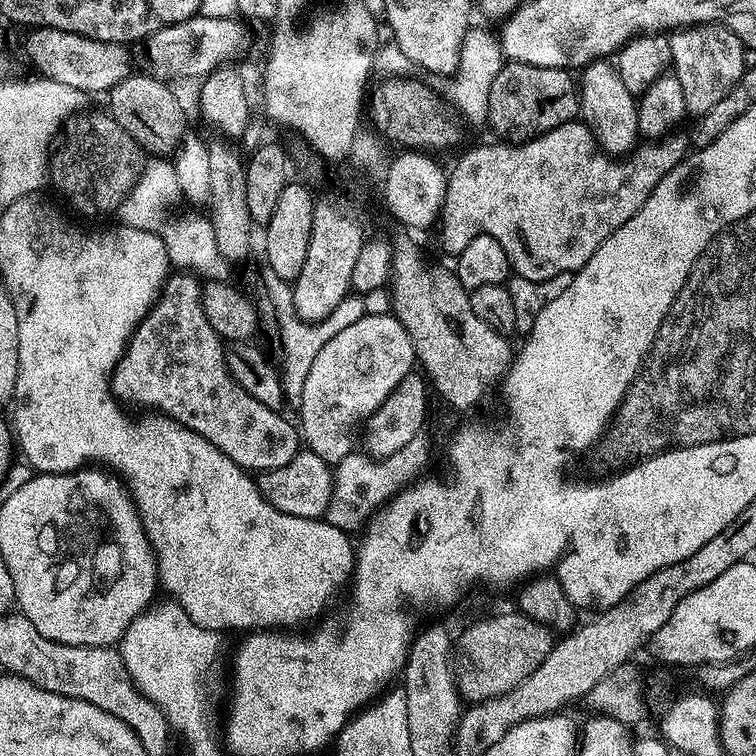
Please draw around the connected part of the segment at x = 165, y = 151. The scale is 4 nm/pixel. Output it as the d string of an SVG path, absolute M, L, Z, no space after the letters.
M130 74L108 93L108 114L127 133L138 141L141 148L154 156L171 155L185 137L186 116L175 94L165 81L147 74Z

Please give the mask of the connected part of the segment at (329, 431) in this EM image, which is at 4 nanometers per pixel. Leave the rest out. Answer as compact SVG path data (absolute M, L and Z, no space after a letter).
M365 314L358 322L351 323L346 330L334 336L315 358L303 393L298 399L298 405L301 406L298 428L307 451L318 454L333 466L346 458L346 454L357 451L358 433L362 425L390 398L390 394L404 378L413 375L417 364L416 346L403 322L397 320L395 315Z

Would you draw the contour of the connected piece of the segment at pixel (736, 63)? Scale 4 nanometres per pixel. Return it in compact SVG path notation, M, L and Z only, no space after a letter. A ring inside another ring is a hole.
M693 24L690 28L678 28L668 36L668 41L672 55L670 68L682 85L682 98L686 98L689 113L710 110L742 78L746 67L744 43L724 25Z

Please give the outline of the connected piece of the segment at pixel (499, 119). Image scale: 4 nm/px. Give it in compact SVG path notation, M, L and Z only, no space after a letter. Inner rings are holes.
M505 63L494 84L490 88L489 114L487 123L497 132L497 137L508 142L533 140L536 136L546 134L563 124L571 124L581 115L580 94L573 73L566 68L543 68L529 64Z

